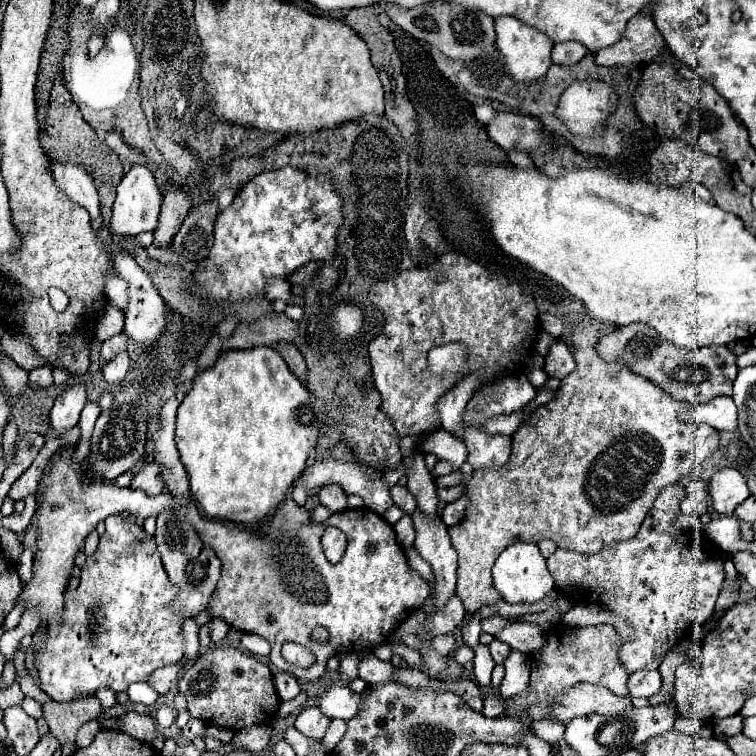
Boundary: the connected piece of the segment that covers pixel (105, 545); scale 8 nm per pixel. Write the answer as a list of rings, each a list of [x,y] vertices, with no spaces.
[[[119,514],[105,518],[105,534],[99,538],[95,554],[87,556],[81,568],[79,588],[65,592],[63,622],[49,626],[45,642],[37,648],[35,666],[39,670],[41,690],[57,702],[69,702],[81,692],[93,694],[99,686],[121,692],[133,682],[145,682],[153,670],[179,662],[183,658],[185,638],[181,636],[183,618],[171,608],[175,596],[177,588],[171,586],[165,574],[153,536],[147,536],[143,528]]]

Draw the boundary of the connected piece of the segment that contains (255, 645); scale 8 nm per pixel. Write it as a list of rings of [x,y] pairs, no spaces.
[[[243,634],[241,644],[251,652],[251,654],[259,654],[259,656],[267,656],[269,654],[269,644],[257,636],[257,634]]]

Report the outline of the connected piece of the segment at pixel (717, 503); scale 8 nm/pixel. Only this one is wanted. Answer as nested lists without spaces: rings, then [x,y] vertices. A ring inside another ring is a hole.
[[[721,468],[711,476],[713,508],[719,514],[733,514],[735,508],[751,496],[745,476],[737,468]]]

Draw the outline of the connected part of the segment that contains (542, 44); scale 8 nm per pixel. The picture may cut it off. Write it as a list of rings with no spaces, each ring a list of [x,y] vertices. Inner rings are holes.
[[[513,16],[495,18],[495,30],[497,30],[499,58],[505,66],[505,70],[509,72],[509,76],[513,76],[517,82],[531,82],[531,80],[539,80],[547,74],[549,66],[553,64],[551,62],[551,48],[553,48],[551,38],[547,38],[537,28],[523,24],[521,20],[517,20]]]

